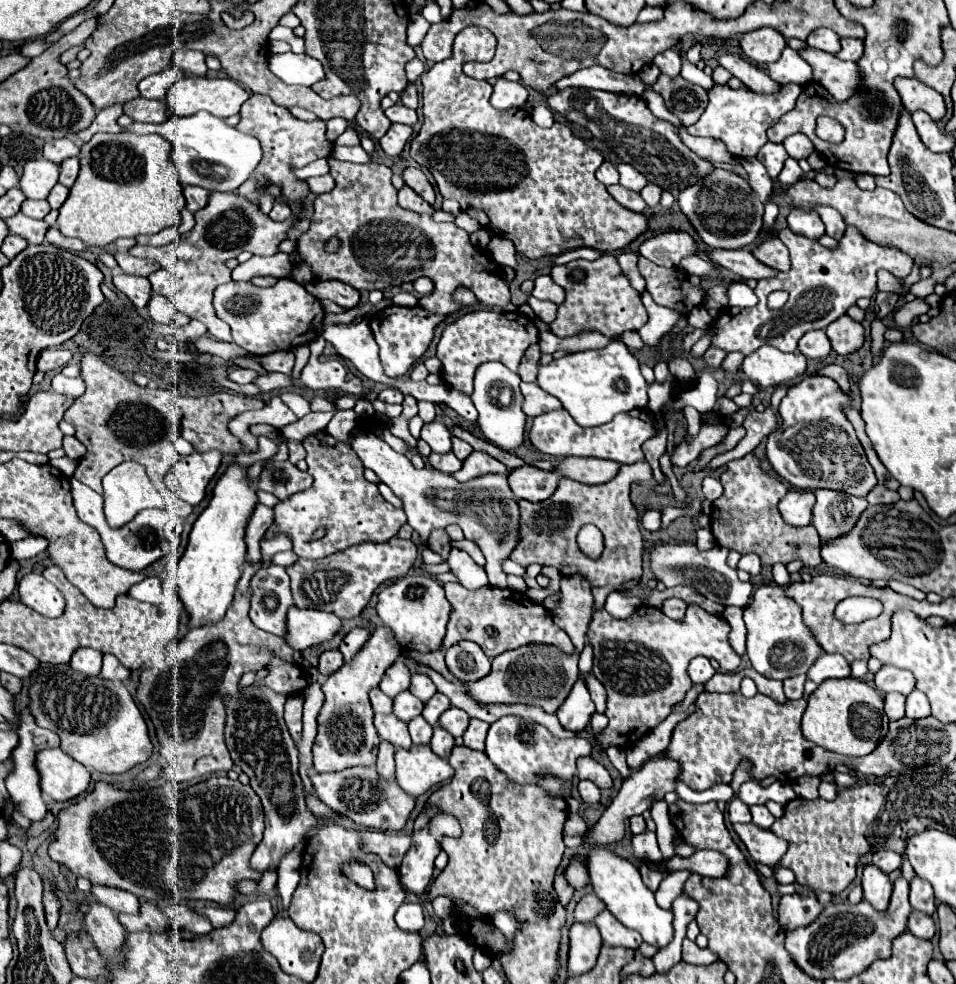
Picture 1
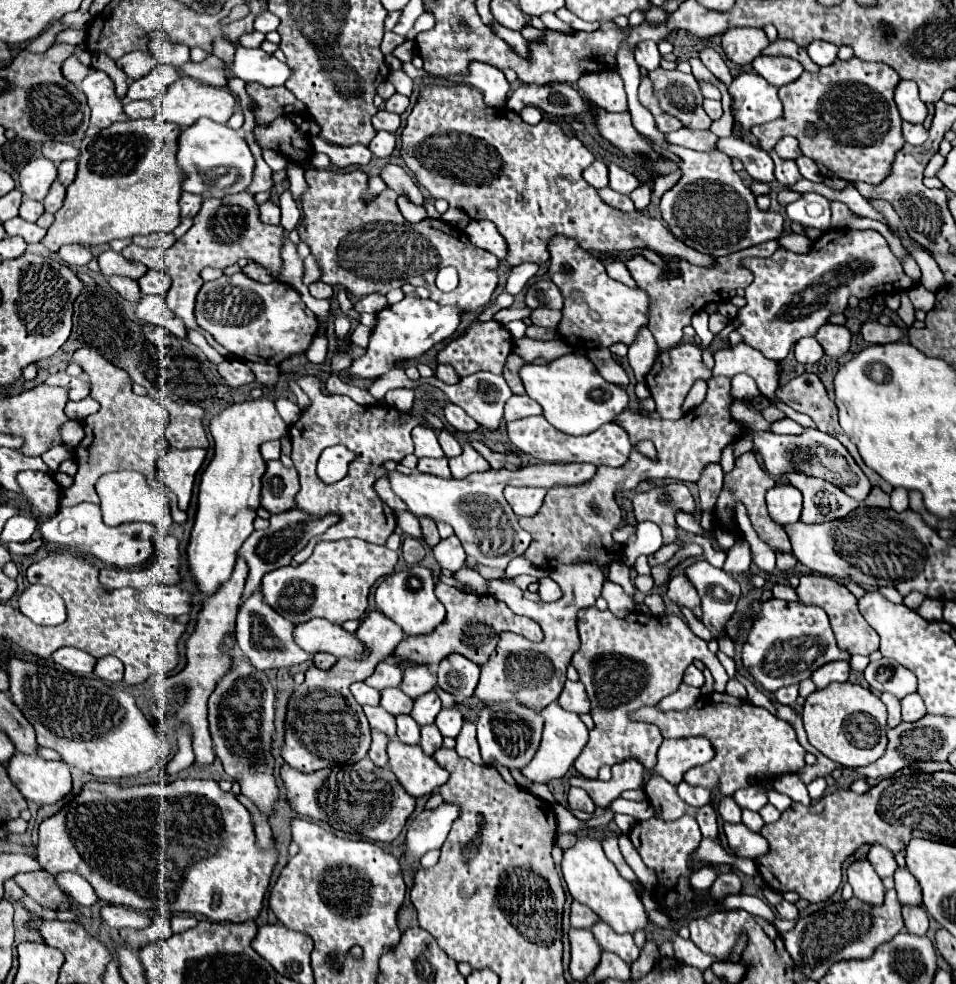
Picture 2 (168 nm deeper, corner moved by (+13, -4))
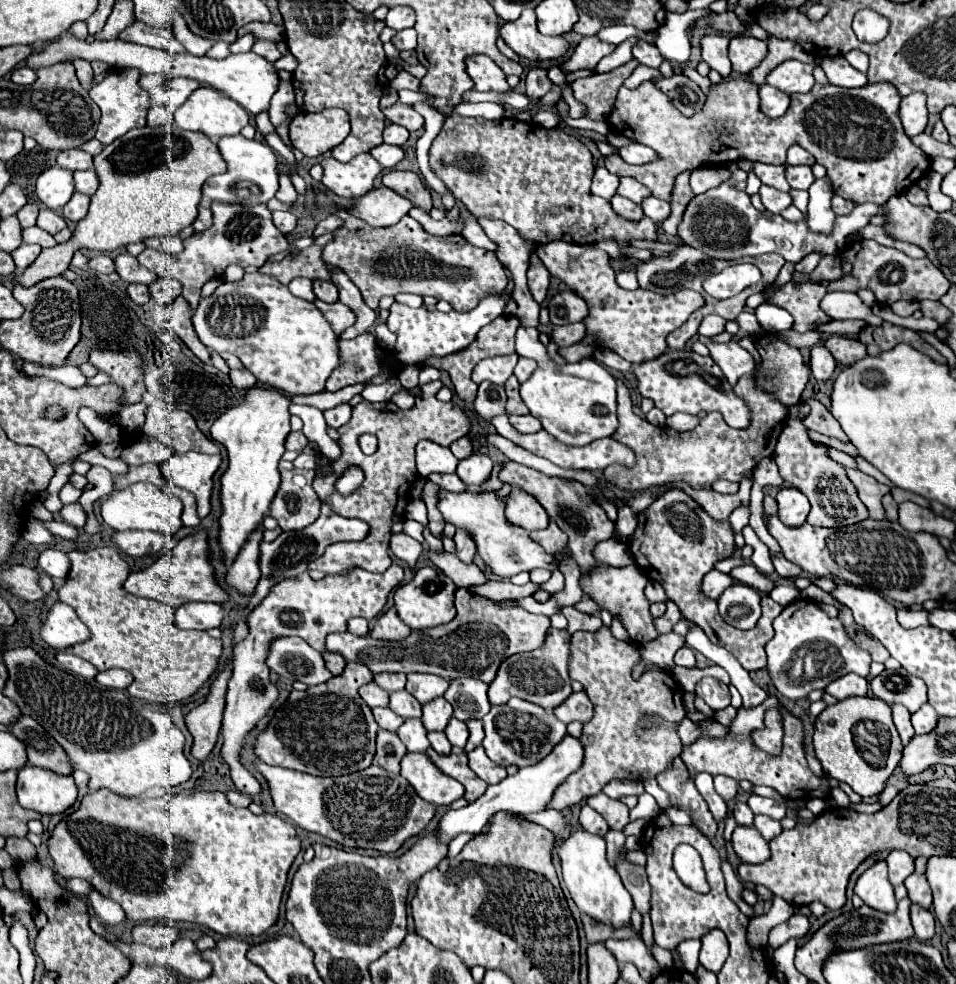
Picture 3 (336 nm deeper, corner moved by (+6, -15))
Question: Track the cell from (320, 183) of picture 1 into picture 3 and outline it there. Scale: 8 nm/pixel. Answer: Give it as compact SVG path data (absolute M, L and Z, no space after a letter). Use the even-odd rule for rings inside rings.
M212 204L210 206L214 214L214 224L212 228L204 232L192 234L184 242L184 252L178 256L170 256L162 250L160 238L148 238L144 241L146 250L138 256L138 262L152 270L156 276L170 276L182 282L184 290L182 296L190 304L190 310L196 310L200 298L202 298L202 286L224 274L224 270L230 264L238 264L242 268L246 266L256 266L260 268L268 258L282 254L288 248L288 240L284 234L278 232L272 224L272 214L264 204L258 206L242 206L242 204ZM150 248L155 250L150 250ZM162 251L162 252L158 252Z

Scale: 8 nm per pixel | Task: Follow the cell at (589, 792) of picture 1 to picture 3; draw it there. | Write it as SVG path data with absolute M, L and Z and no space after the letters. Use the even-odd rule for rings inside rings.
M582 806L582 812L580 812L580 824L586 832L590 834L598 834L598 836L604 836L608 832L608 824L606 820L590 806Z

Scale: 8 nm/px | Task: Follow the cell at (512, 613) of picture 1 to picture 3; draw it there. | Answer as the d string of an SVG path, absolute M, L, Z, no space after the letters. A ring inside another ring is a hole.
M458 588L454 594L456 616L444 626L430 628L428 632L412 632L402 644L400 642L382 642L370 636L354 636L350 632L344 634L328 634L326 650L338 652L346 662L366 664L372 674L382 672L426 672L436 674L446 680L470 676L480 678L490 684L496 676L498 666L512 654L530 652L544 646L546 630L550 626L548 616L536 616L518 606L496 606L492 600L486 600L468 588Z

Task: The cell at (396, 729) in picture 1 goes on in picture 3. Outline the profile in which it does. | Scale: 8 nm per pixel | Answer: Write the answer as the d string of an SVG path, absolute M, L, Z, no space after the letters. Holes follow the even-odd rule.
M374 708L372 712L374 712L374 718L376 718L378 726L384 728L384 730L396 732L404 724L404 718L400 718L398 714L394 714L390 708Z

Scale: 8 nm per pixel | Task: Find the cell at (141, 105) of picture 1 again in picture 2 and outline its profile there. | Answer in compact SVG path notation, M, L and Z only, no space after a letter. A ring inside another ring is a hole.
M127 101L125 113L129 115L129 119L149 119L149 117L155 117L157 111L153 101Z

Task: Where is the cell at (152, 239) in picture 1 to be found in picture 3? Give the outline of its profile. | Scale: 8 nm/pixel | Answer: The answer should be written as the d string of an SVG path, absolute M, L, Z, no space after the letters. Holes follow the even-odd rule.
M164 236L164 238L160 238L160 242L162 242L162 250L168 254L180 254L184 250L184 242L180 238Z

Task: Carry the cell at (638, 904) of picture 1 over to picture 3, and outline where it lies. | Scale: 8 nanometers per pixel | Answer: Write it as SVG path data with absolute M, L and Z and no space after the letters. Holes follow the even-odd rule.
M574 830L568 840L558 842L556 852L562 862L562 878L564 884L580 908L580 912L596 918L598 922L610 924L614 928L628 928L630 926L630 916L634 910L632 896L624 888L618 872L610 868L606 860L606 842L600 836L588 834L584 830Z

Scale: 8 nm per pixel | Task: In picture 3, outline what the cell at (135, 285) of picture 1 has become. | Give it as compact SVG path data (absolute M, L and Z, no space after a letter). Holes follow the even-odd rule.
M130 284L130 286L128 286L128 296L130 296L136 304L146 304L146 302L150 300L148 286L144 286L144 284Z

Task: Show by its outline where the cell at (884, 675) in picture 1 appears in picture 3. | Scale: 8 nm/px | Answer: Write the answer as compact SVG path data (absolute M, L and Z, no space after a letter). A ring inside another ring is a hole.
M904 668L884 670L876 678L872 678L870 688L876 698L886 704L902 704L910 712L916 712L922 704L926 704L926 684L908 674Z

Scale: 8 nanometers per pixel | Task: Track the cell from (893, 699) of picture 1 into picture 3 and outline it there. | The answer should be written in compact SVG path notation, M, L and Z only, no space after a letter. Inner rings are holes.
M894 704L892 714L894 714L894 724L896 724L896 730L898 730L902 742L908 744L910 738L914 736L914 728L912 728L912 722L910 722L908 708L904 708L902 704Z

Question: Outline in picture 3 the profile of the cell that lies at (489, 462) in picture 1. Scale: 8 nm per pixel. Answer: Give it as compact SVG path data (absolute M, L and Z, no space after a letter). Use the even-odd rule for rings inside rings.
M472 454L466 460L460 460L456 474L468 488L482 486L494 468L494 462L486 454Z

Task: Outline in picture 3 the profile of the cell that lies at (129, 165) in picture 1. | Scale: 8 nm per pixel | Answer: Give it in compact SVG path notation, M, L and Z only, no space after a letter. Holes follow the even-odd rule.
M174 124L162 128L144 126L126 132L94 156L94 168L100 186L90 196L88 214L76 222L68 242L42 250L36 262L14 278L16 282L32 286L38 280L62 274L70 266L76 250L112 252L154 236L178 236L196 220L206 178L226 172L226 164L212 140L200 132L182 130Z

